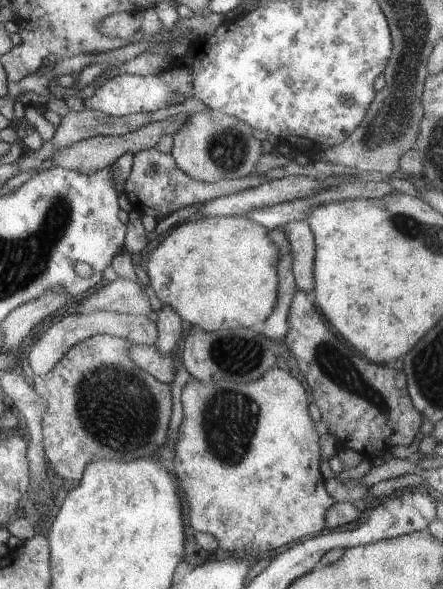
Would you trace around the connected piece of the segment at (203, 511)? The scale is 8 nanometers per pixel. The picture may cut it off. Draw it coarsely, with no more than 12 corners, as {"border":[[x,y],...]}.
{"border":[[189,379],[189,526],[257,559],[324,528],[307,392]]}

